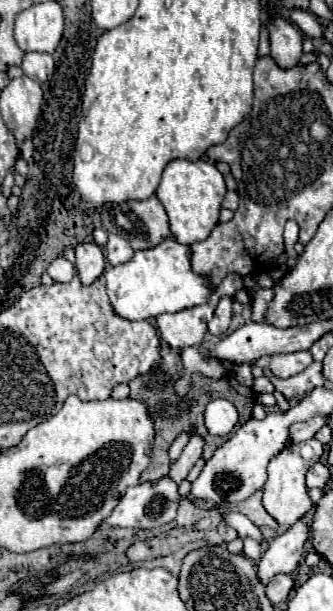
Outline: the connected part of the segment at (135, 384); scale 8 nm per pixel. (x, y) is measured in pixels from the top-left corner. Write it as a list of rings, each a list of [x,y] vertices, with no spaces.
[[[166,346],[166,348],[162,348],[162,366],[152,370],[152,372],[148,372],[148,374],[136,376],[130,382],[130,396],[132,398],[140,398],[142,402],[146,402],[150,414],[154,416],[154,426],[156,426],[156,440],[154,440],[154,448],[152,448],[152,460],[150,460],[150,466],[140,476],[142,482],[156,482],[162,476],[166,476],[162,472],[168,472],[168,448],[178,438],[178,434],[182,434],[182,432],[192,432],[192,434],[198,434],[198,436],[204,438],[204,452],[202,452],[204,460],[208,460],[210,452],[216,450],[222,444],[222,442],[218,442],[216,436],[210,436],[206,432],[206,426],[204,426],[204,420],[202,420],[204,408],[206,408],[206,404],[210,400],[214,400],[214,398],[230,400],[238,408],[240,424],[244,424],[252,416],[254,392],[252,392],[252,388],[240,384],[234,376],[224,376],[220,380],[214,380],[214,378],[208,378],[208,376],[196,372],[196,374],[192,374],[192,390],[184,398],[168,398],[168,394],[170,396],[174,394],[172,392],[172,380],[178,374],[182,374],[182,370],[184,370],[184,364],[182,364],[180,354],[174,352],[170,346]]]

